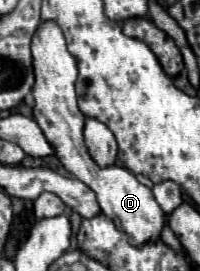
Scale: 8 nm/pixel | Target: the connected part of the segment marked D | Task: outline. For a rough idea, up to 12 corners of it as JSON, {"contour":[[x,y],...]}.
{"contour":[[61,28],[31,42],[33,116],[69,174],[133,246],[165,212],[123,166],[101,168],[83,138],[79,62]]}

